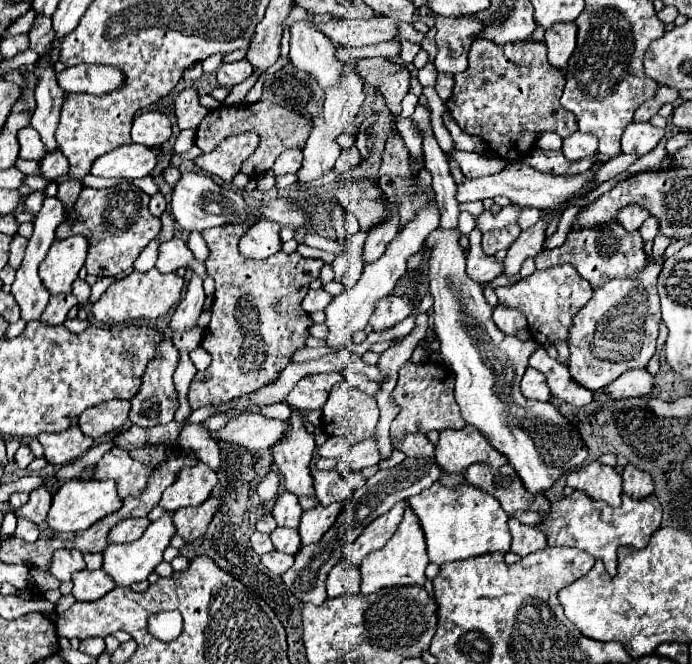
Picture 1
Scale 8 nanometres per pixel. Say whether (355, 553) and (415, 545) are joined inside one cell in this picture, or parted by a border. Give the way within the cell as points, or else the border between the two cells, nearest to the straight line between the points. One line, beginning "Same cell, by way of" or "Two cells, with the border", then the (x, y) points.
Two cells, with the border (359, 566), (370, 553), (381, 549), (392, 538), (399, 522), (402, 522), (404, 511), (409, 508)

